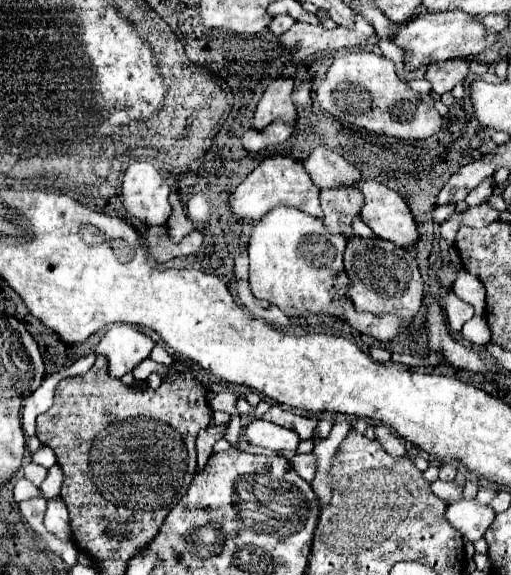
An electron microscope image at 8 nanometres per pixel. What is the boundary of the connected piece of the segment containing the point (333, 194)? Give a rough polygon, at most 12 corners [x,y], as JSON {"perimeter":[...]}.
{"perimeter":[[358,183],[320,189],[324,225],[352,237],[360,215]]}

